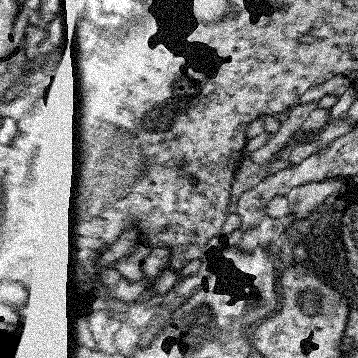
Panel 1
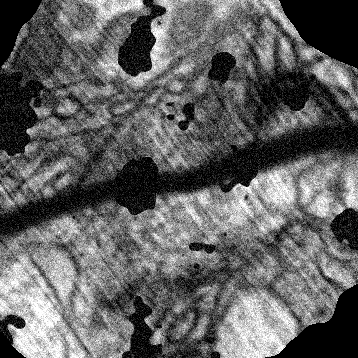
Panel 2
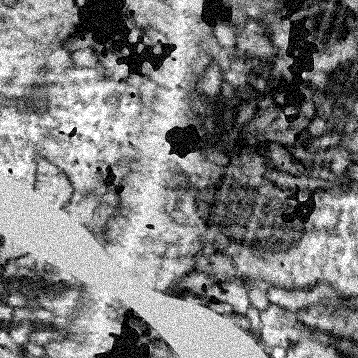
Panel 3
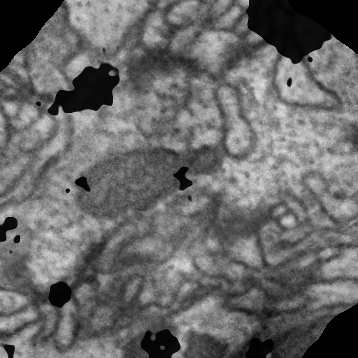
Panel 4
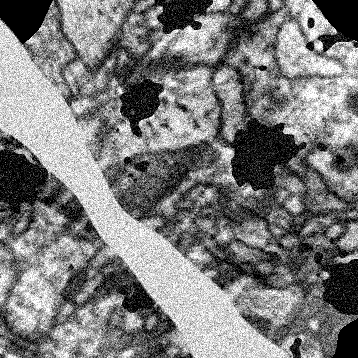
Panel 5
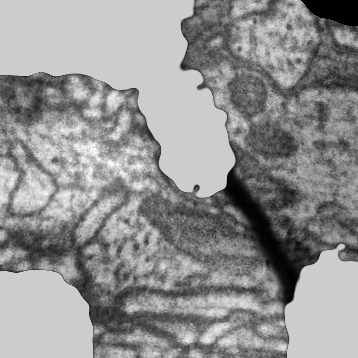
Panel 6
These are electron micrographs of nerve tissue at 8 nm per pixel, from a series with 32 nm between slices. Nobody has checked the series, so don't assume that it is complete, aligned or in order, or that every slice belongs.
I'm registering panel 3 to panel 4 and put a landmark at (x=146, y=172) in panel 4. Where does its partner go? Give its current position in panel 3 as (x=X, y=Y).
(x=229, y=211)

